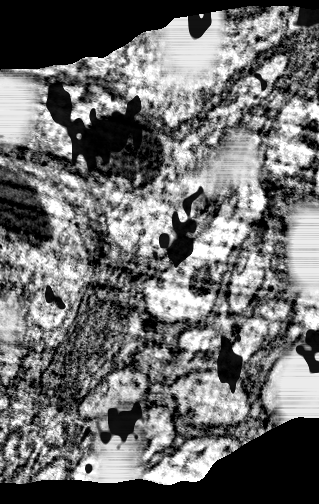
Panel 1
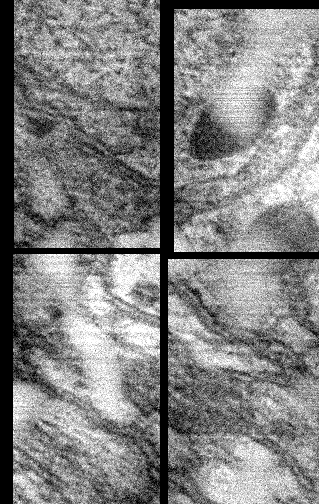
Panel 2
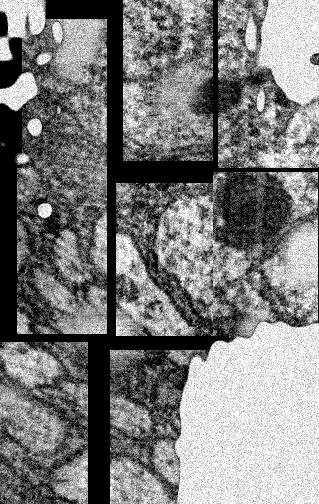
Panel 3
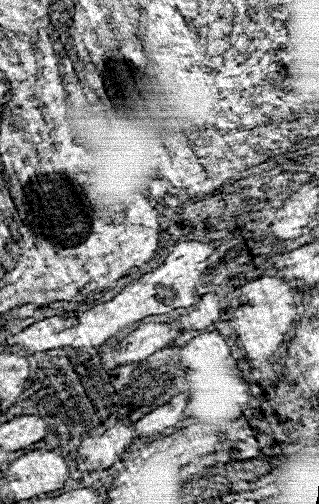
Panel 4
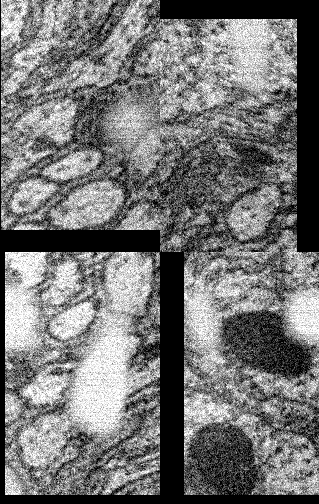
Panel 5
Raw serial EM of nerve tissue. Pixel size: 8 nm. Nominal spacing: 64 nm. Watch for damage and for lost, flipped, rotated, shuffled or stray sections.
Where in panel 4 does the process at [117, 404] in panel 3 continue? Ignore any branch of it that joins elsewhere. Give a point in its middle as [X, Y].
[94, 455]

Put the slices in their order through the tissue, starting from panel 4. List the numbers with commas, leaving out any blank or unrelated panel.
4, 2, 5, 1, 3

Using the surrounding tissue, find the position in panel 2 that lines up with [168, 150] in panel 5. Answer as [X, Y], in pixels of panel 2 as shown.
[119, 135]

